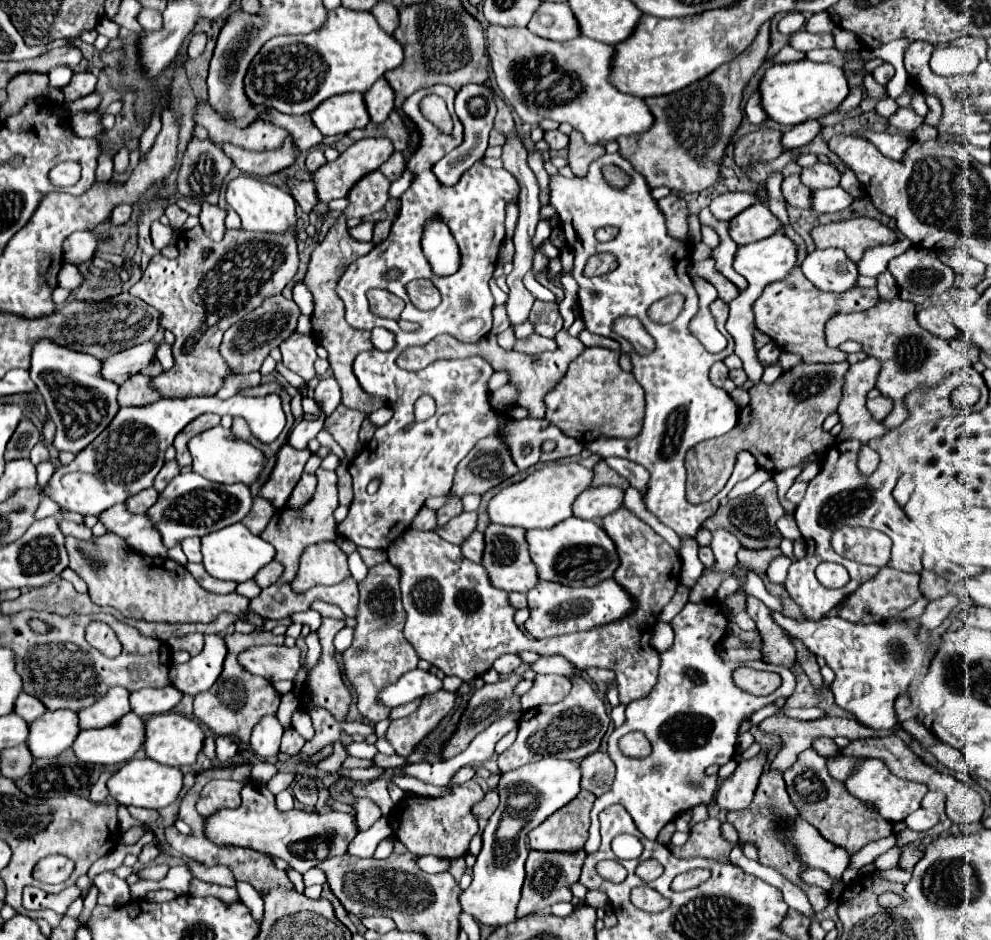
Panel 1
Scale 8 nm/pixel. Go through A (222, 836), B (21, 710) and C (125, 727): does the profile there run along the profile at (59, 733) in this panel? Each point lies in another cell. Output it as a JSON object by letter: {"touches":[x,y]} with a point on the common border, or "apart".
{"A":"apart","B":{"touches":[37,717]},"C":{"touches":[75,739]}}

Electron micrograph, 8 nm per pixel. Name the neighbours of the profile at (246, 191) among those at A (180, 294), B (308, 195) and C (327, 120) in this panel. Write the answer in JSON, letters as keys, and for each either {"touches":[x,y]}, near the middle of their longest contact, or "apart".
{"A":{"touches":[265,232]},"B":{"touches":[292,196]},"C":"apart"}

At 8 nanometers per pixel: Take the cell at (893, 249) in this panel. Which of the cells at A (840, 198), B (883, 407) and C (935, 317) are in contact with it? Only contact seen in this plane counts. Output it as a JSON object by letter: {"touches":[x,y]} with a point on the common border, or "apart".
{"A":"apart","B":"apart","C":"apart"}

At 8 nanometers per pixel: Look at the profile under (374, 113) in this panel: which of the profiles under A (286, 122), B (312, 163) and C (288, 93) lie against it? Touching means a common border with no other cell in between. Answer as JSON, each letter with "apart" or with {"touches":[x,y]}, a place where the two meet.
{"A":"apart","B":"apart","C":{"touches":[372,85]}}

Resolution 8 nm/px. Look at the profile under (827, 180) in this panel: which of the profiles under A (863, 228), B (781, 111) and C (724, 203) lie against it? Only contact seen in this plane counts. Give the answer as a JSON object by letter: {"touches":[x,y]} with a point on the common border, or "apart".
{"A":"apart","B":"apart","C":"apart"}

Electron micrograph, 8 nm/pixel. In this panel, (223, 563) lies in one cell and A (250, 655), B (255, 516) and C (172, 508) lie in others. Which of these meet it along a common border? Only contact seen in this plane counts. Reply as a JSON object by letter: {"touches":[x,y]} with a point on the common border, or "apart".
{"A":"apart","B":{"touches":[250,529]},"C":{"touches":[220,529]}}

